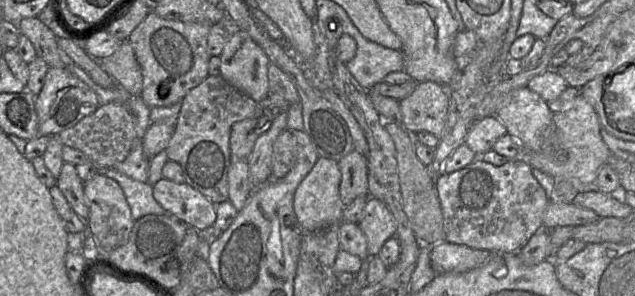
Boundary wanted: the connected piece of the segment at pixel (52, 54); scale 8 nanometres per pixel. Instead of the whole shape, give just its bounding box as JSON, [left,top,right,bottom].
[18,17,66,67]

